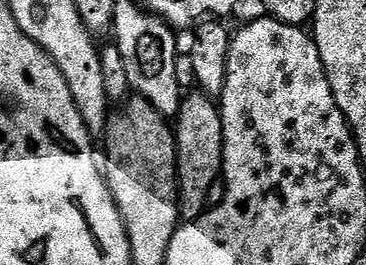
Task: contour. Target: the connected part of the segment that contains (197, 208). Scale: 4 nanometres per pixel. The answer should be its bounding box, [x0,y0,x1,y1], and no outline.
[175,91,223,222]

